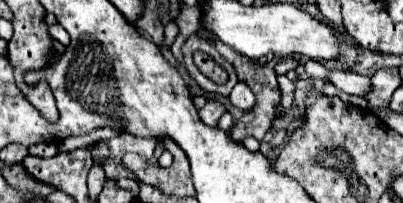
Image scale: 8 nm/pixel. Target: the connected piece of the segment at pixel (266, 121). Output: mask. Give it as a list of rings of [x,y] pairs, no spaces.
[[[212,38],[212,40],[214,40],[216,50],[236,68],[238,78],[250,84],[250,88],[252,88],[252,92],[254,92],[254,96],[256,96],[256,106],[254,106],[250,112],[246,112],[246,114],[234,124],[234,128],[230,130],[230,136],[232,136],[236,142],[242,142],[246,136],[254,136],[256,140],[262,140],[262,138],[266,136],[266,132],[272,128],[272,124],[276,122],[276,108],[278,108],[278,104],[280,104],[280,100],[282,100],[282,96],[280,96],[280,86],[278,86],[278,82],[276,82],[274,70],[272,70],[270,66],[254,66],[254,62],[248,60],[248,58],[242,58],[242,54],[230,52],[230,46],[222,46],[220,42],[216,42],[216,38]]]

